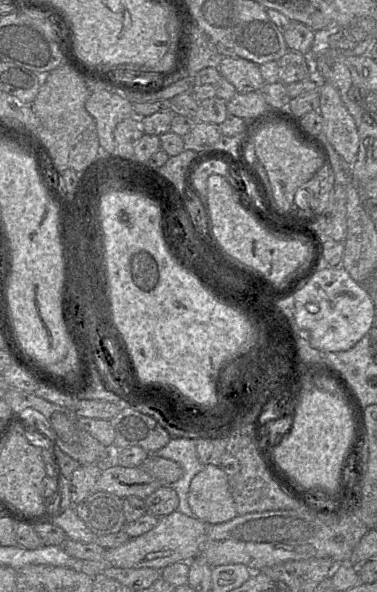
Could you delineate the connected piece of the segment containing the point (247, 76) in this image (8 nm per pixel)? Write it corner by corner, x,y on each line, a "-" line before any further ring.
223,57
218,70
223,78
229,81
237,90
237,93
258,91
264,84
259,65
240,57

